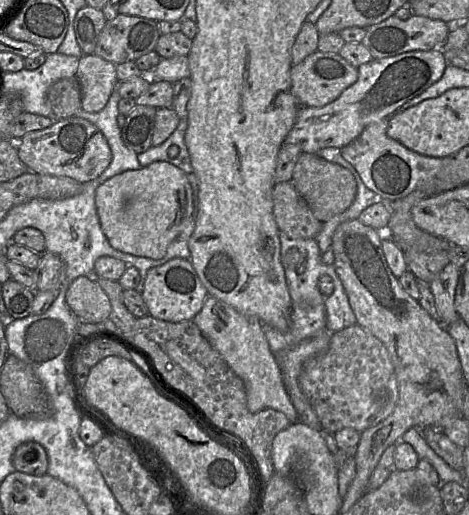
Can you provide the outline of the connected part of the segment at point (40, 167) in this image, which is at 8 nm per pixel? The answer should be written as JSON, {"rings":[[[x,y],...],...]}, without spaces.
{"rings":[[[76,116],[54,121],[45,129],[28,132],[16,142],[19,158],[30,171],[69,177],[80,183],[98,178],[112,160],[112,152],[103,133],[93,123]]]}

